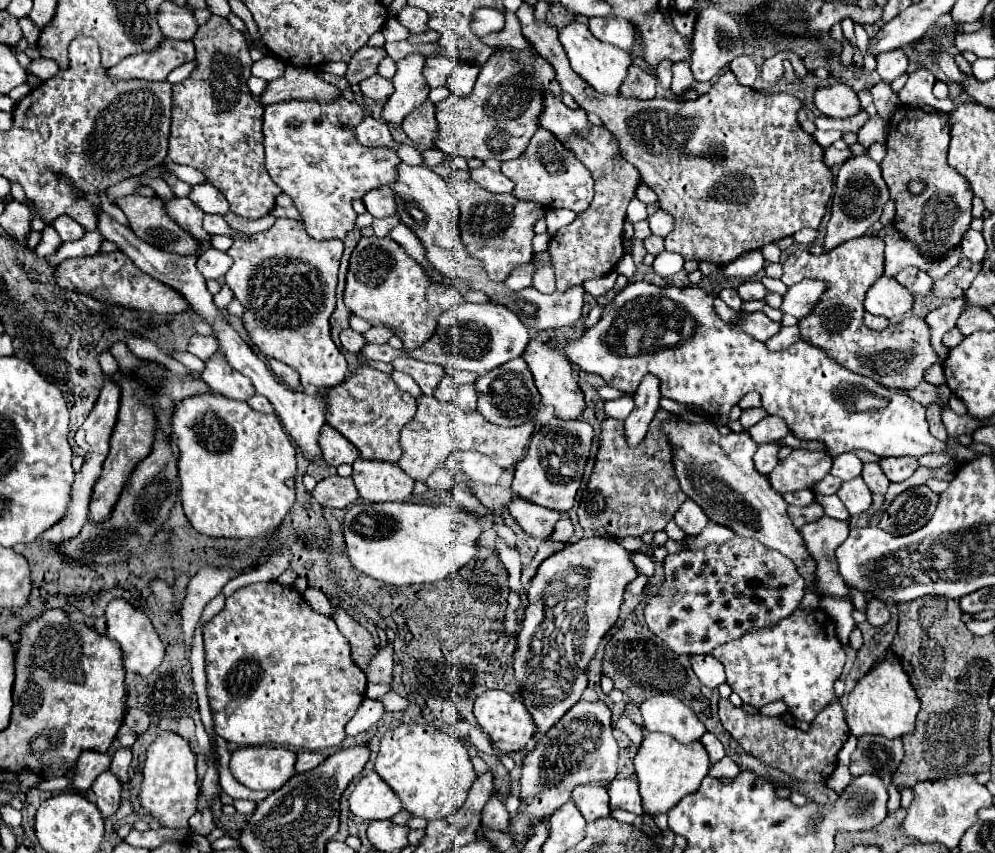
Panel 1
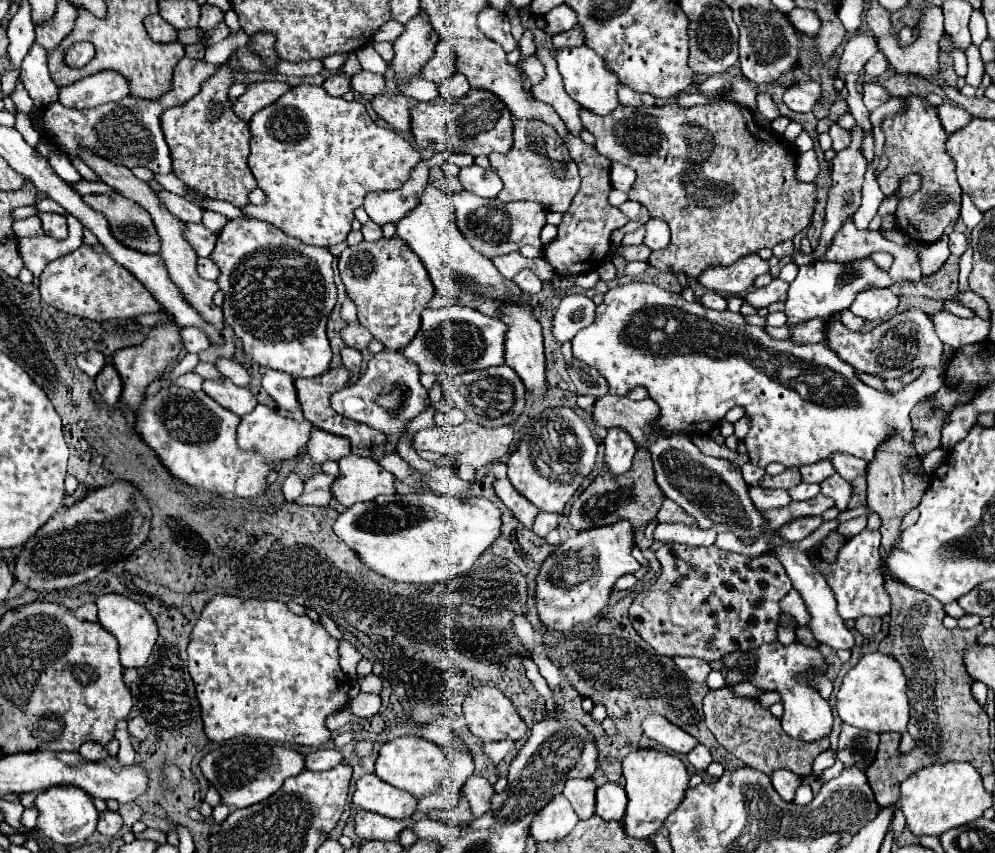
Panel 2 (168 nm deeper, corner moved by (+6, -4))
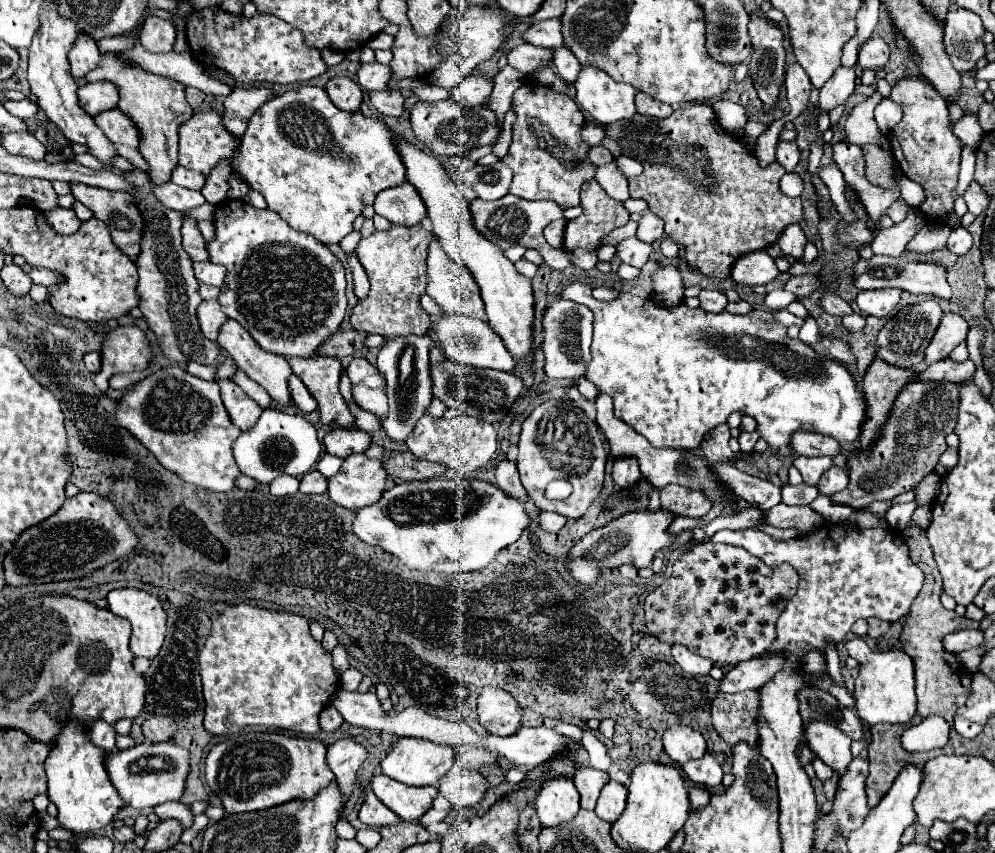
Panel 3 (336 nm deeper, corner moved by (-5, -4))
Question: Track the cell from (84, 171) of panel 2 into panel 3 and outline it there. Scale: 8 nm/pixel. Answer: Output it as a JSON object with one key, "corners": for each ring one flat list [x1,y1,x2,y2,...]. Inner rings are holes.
{"corners":[[5,100,5,104,3,104,5,108,7,108,7,112,11,112,13,116,17,116,17,118,21,118,21,120,29,120,29,118,33,118,35,114,37,114,37,106,31,102,31,100,19,100,19,102,13,102,13,100]]}

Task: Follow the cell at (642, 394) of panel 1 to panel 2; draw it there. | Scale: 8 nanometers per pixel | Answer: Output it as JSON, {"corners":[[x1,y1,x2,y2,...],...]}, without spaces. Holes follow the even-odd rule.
{"corners":[[610,428,604,438,606,464,612,474,624,474,632,466,632,456,636,452,634,440,622,428]]}

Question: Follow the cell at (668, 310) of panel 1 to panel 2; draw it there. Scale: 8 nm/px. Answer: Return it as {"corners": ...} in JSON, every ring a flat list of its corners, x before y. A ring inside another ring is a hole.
{"corners":[[630,282,630,284,624,284,624,286,618,286,618,288,612,288,606,292,604,296,604,302,596,308,596,320,580,330,574,340,572,340,572,348,574,348,574,356,580,360,580,362,586,362,588,366,596,368,606,380,608,380,608,386,610,386,610,394,618,394,618,396,624,396,628,390,636,388,636,386,646,386,648,392,650,392,650,398,658,402,660,406,660,420,658,420,658,426,664,430,664,432,686,432,686,434,706,434,708,428,716,426,716,418,724,418,726,412,734,406,744,406,746,408,746,414,752,418,752,430,748,432,748,436,744,438,746,446,748,446,748,456,754,464,758,464,760,468,764,468,766,464,770,462,780,462,784,466,804,466,804,464,814,464,814,462,820,462,828,456,834,456,836,452,844,452,844,454,850,454,850,456,856,456,856,458,862,458,862,460,872,460,872,456,876,456,876,448,880,448,880,444,884,444,886,440,890,440,892,436,900,436,906,444,914,444,914,436,912,434,912,422,910,422,910,410,916,406,916,402,926,396,926,394,932,394,936,392,936,382,940,382,940,378,944,376,942,370,936,370,936,368,924,368,924,374,920,378,916,378,912,384,908,384,904,390,896,392,896,394,884,394,884,392,878,392,870,386,866,386,856,370,842,362,826,344,792,344,790,340,774,340,770,338,764,328,758,328,758,326,750,326,744,322,744,318,740,314,734,314,730,310,724,310,724,312,718,312,718,310,710,310,710,308,704,308,704,304,700,304,698,300,694,302,686,302,680,294,674,294,674,292,668,292,668,290,662,290,658,288,656,284,648,284,648,282]]}

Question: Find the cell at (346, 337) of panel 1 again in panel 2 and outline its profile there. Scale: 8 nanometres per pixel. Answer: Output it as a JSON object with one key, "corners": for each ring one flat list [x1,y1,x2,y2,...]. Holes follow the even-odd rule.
{"corners":[[344,346,344,348,340,350,340,356,342,356,342,364,344,364,348,370,352,370,354,376,358,378,358,376,360,376,360,360,362,360,360,352,358,352,356,348]]}

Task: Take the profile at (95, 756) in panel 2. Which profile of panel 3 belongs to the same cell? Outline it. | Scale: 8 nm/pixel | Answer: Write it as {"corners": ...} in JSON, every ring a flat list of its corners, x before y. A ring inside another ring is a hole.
{"corners":[[95,720,95,724,91,724,91,740,93,744,105,748,105,750,115,750,115,728,111,724,107,724,105,720]]}

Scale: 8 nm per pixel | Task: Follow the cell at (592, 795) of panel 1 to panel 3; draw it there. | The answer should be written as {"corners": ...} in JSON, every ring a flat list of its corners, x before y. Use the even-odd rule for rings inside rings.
{"corners":[[587,766,587,768,579,768,575,772,573,782,575,782,577,792,581,794,581,808,593,810,601,788,609,782,609,776,601,770,595,770,595,768]]}

